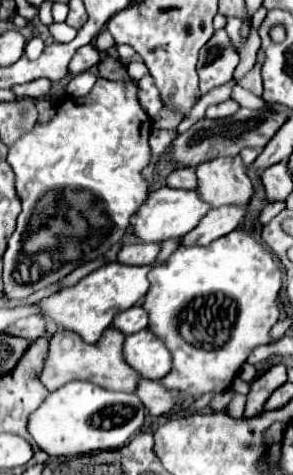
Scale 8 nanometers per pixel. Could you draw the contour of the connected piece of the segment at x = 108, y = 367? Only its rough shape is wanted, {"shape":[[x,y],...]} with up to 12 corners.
{"shape":[[104,330],[96,344],[74,332],[50,338],[42,384],[72,380],[136,392],[142,376],[124,362],[126,336]]}

